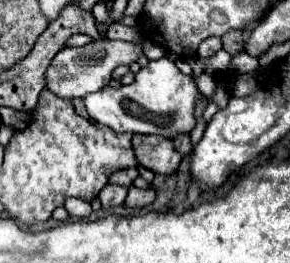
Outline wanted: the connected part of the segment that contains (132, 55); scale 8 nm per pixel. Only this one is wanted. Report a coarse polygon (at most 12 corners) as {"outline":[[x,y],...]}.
{"outline":[[117,40],[63,48],[45,80],[59,98],[107,86],[119,64],[143,54]]}

